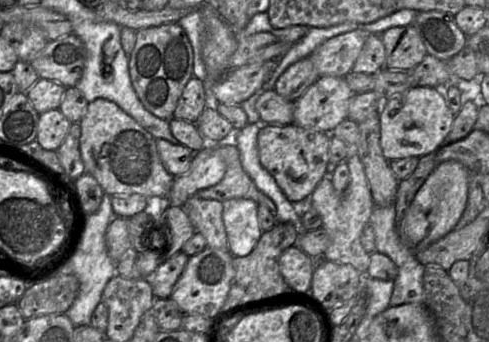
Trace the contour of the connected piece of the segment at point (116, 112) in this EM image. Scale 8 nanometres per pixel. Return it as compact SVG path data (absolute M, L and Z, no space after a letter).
M97 98L88 103L79 122L81 127L80 154L85 172L91 174L104 193L113 195L139 194L147 199L158 199L165 207L174 176L163 166L156 139L116 103Z

